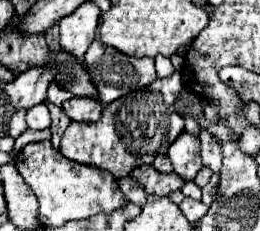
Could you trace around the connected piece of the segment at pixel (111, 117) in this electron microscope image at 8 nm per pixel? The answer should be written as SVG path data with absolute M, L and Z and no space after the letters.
M182 74L152 82L146 90L136 90L126 98L118 98L104 106L98 122L86 126L70 124L60 142L60 154L78 164L96 166L110 172L114 178L124 178L142 164L152 164L158 154L166 154L170 144L184 132L184 120L174 110L174 100L184 90Z

